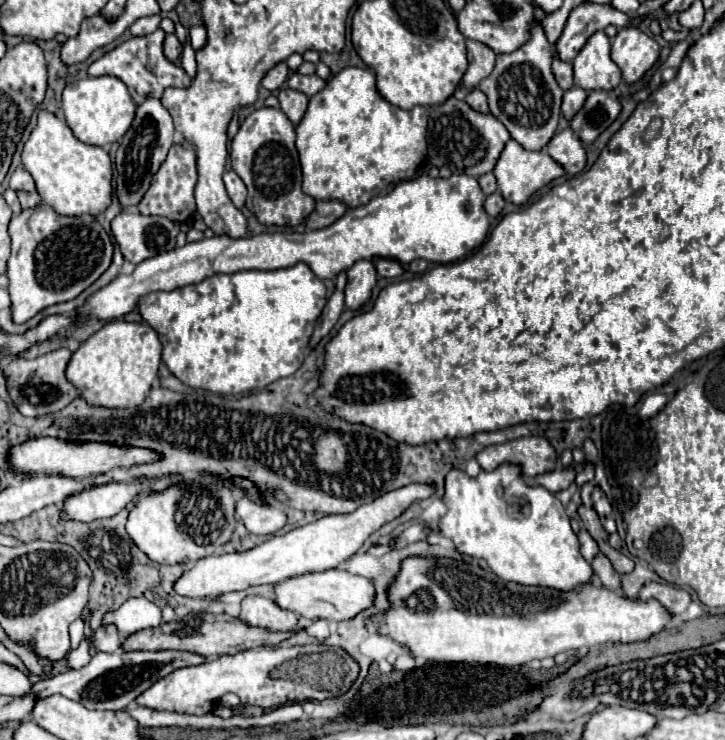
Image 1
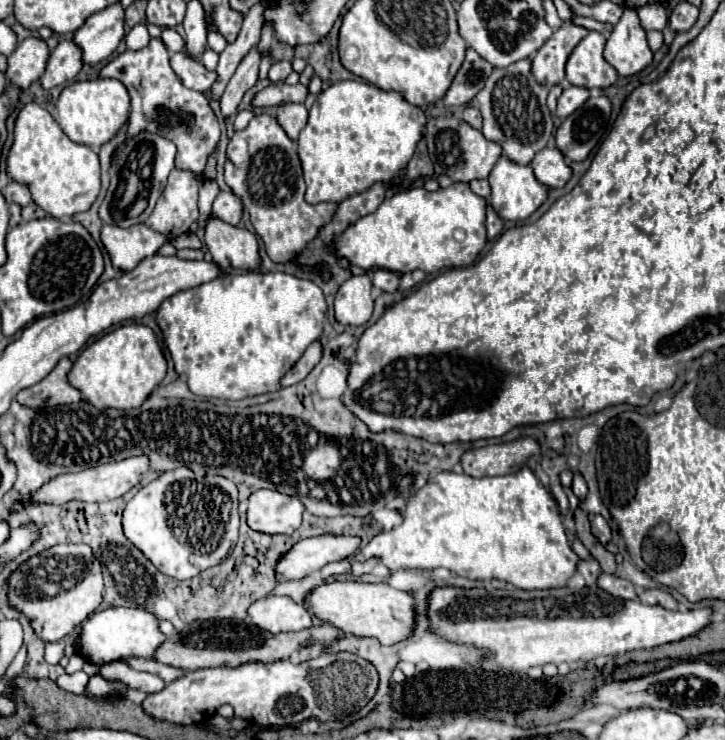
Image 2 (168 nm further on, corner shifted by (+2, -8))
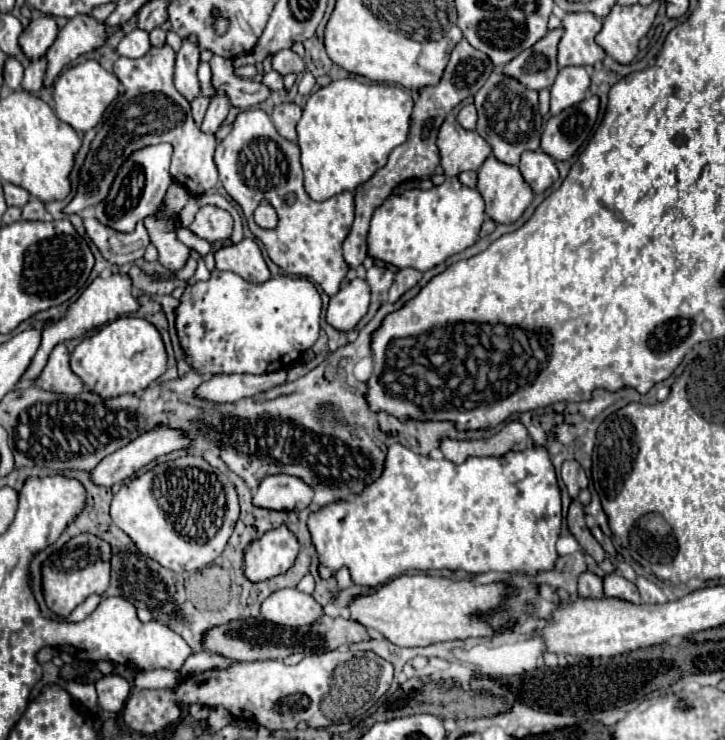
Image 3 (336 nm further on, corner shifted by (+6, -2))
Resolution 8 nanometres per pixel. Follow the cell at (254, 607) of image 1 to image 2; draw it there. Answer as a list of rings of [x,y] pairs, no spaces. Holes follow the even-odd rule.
[[[266,596],[256,600],[248,608],[252,624],[276,634],[276,632],[298,632],[312,626],[312,614],[286,596]]]

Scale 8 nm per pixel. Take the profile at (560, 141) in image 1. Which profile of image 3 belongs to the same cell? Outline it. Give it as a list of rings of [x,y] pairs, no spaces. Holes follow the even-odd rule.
[[[542,150],[536,152],[524,152],[518,164],[524,180],[530,184],[530,188],[538,194],[550,188],[558,180],[558,168],[554,160],[544,154]]]

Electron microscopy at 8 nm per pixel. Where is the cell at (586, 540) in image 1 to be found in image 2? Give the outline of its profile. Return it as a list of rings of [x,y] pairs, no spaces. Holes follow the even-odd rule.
[[[594,558],[580,560],[580,562],[578,562],[578,572],[584,576],[586,584],[592,584],[592,582],[596,582],[596,578],[598,578],[598,574],[600,574],[600,566],[598,566],[598,562],[596,562]]]

